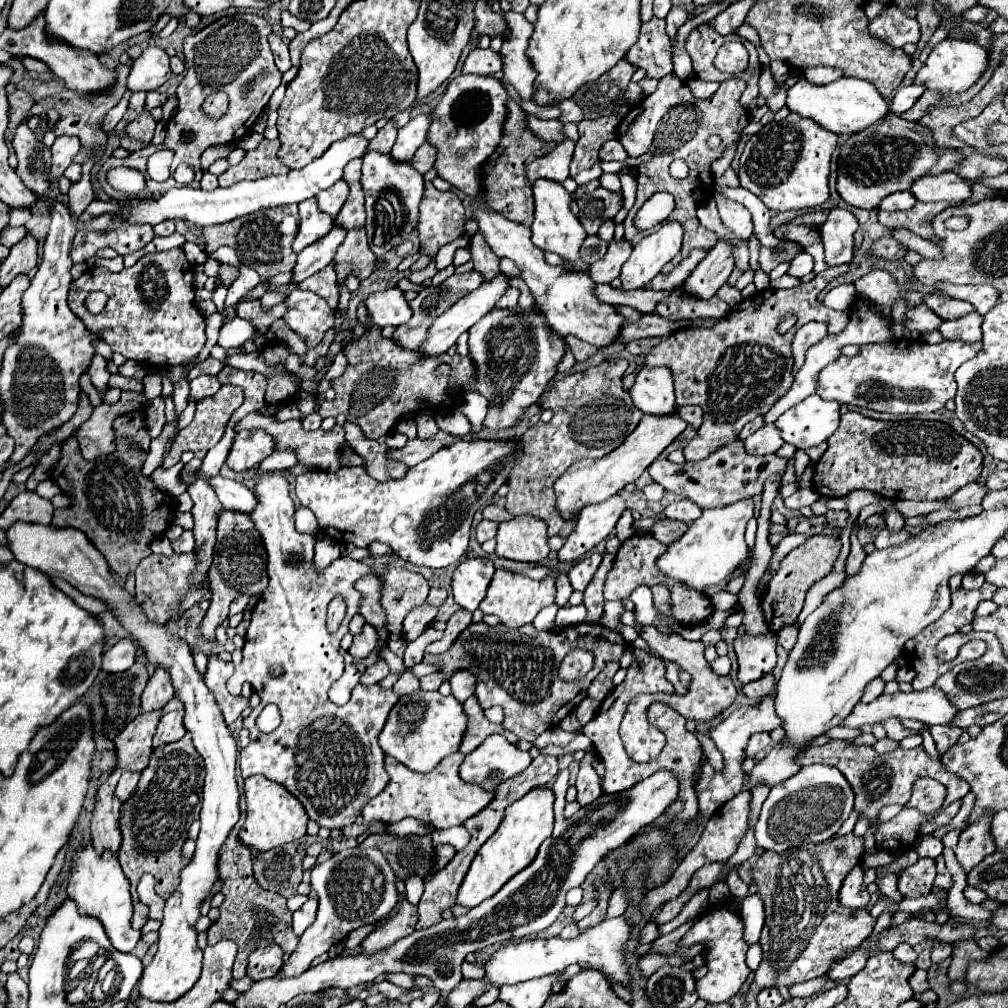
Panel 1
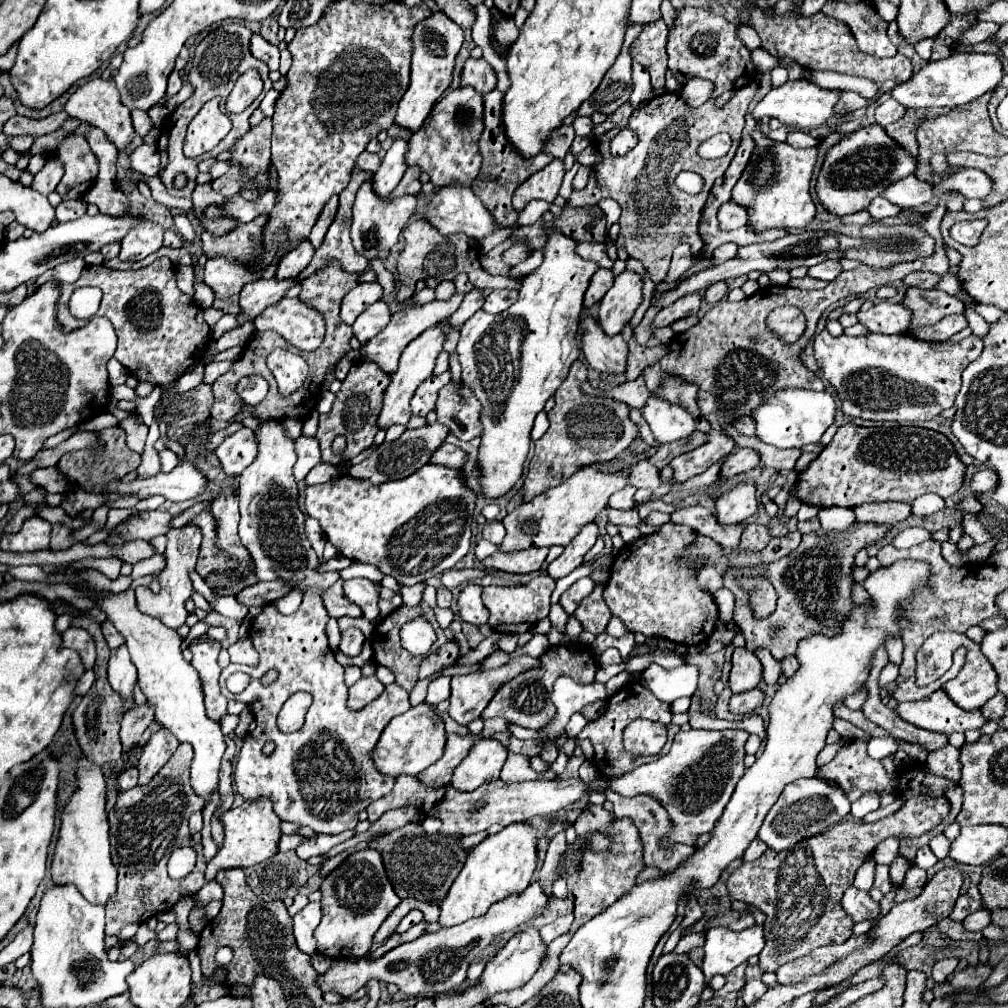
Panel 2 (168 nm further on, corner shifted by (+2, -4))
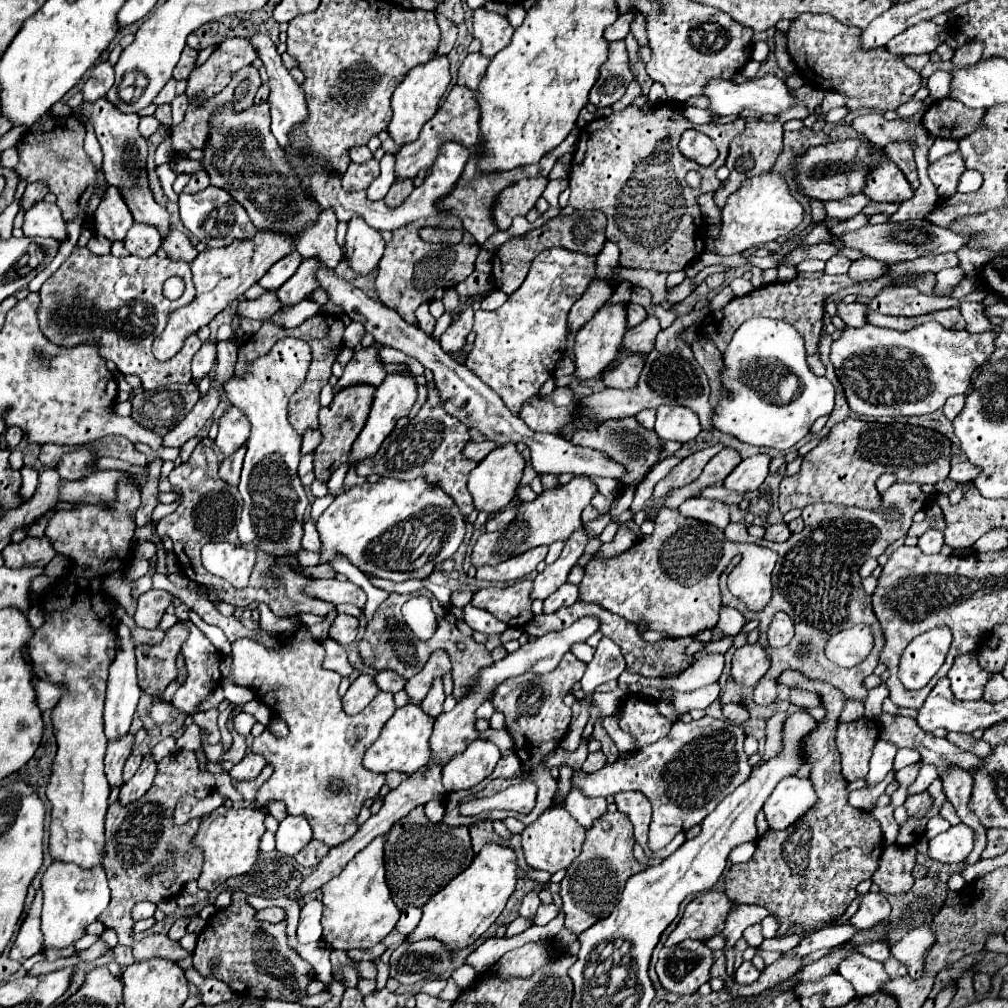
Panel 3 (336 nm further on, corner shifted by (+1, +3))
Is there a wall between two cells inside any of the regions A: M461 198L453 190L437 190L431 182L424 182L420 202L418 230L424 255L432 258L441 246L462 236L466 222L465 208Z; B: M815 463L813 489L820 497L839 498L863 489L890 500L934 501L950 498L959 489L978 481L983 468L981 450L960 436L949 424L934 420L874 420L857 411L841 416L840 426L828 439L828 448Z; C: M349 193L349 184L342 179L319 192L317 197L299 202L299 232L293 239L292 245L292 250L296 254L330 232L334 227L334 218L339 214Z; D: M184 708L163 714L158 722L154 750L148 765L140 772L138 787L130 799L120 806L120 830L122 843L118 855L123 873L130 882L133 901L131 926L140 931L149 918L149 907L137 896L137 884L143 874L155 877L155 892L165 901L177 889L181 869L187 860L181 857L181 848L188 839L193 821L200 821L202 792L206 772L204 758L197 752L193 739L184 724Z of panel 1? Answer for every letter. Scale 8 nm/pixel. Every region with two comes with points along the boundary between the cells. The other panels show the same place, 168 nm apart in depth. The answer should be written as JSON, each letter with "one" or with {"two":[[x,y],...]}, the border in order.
{"A":"one","B":"one","C":{"two":[[316,197],[317,206],[333,219]]},"D":{"two":[[187,732],[175,741],[161,743],[154,747]]}}

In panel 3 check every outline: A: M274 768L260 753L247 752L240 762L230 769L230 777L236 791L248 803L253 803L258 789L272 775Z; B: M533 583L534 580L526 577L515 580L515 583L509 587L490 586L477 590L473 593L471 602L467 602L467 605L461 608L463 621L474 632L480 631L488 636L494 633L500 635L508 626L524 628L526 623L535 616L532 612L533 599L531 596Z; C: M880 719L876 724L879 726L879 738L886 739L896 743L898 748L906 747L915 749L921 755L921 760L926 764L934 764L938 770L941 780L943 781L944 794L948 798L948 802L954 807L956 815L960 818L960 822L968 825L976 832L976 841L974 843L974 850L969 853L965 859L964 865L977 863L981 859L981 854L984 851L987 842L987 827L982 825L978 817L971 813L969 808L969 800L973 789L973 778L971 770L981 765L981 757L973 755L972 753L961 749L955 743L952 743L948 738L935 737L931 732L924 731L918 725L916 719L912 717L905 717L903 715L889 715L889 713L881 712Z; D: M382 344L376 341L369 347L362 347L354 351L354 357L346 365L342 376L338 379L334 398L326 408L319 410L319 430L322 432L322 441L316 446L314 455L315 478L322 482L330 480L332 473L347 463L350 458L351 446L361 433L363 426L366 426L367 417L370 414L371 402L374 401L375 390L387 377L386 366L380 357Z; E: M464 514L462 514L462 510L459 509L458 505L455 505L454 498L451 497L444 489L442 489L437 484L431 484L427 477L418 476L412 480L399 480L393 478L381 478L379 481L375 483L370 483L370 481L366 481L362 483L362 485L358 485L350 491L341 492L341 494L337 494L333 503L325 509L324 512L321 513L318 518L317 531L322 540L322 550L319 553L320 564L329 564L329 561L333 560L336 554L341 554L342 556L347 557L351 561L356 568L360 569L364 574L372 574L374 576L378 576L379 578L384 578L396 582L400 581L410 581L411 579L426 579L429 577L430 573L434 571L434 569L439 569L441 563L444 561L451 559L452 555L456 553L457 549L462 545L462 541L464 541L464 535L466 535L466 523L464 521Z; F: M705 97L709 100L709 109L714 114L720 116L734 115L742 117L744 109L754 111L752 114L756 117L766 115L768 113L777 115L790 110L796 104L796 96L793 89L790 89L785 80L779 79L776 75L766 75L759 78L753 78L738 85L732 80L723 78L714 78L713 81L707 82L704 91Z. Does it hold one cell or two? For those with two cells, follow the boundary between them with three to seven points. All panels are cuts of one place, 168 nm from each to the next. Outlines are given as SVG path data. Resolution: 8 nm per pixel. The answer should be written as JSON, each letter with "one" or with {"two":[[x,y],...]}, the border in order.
{"A":{"two":[[267,763],[252,779],[232,778]]},"B":{"two":[[471,601],[476,607],[489,611],[508,625]]},"C":{"two":[[970,772],[954,764],[939,774]]},"D":{"two":[[376,386],[368,383],[349,384],[335,392]]},"E":"one","F":"one"}

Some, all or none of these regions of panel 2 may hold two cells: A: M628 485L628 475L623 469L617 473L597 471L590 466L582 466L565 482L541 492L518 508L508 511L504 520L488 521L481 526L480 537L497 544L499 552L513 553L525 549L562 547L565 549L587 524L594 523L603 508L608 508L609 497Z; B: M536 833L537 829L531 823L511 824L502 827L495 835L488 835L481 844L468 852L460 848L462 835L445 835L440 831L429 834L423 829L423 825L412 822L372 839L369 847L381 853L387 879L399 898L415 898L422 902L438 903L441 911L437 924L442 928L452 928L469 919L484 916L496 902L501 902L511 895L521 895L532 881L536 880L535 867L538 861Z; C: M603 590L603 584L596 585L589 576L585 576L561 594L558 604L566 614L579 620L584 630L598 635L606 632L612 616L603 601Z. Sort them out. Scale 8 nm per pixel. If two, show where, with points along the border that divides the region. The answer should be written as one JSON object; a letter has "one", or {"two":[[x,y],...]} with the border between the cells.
{"A":{"two":[[499,521],[504,526],[505,535],[498,544]]},"B":{"two":[[468,852],[461,871],[450,884],[444,897],[437,902]]},"C":{"two":[[596,585],[582,600],[570,615]]}}

